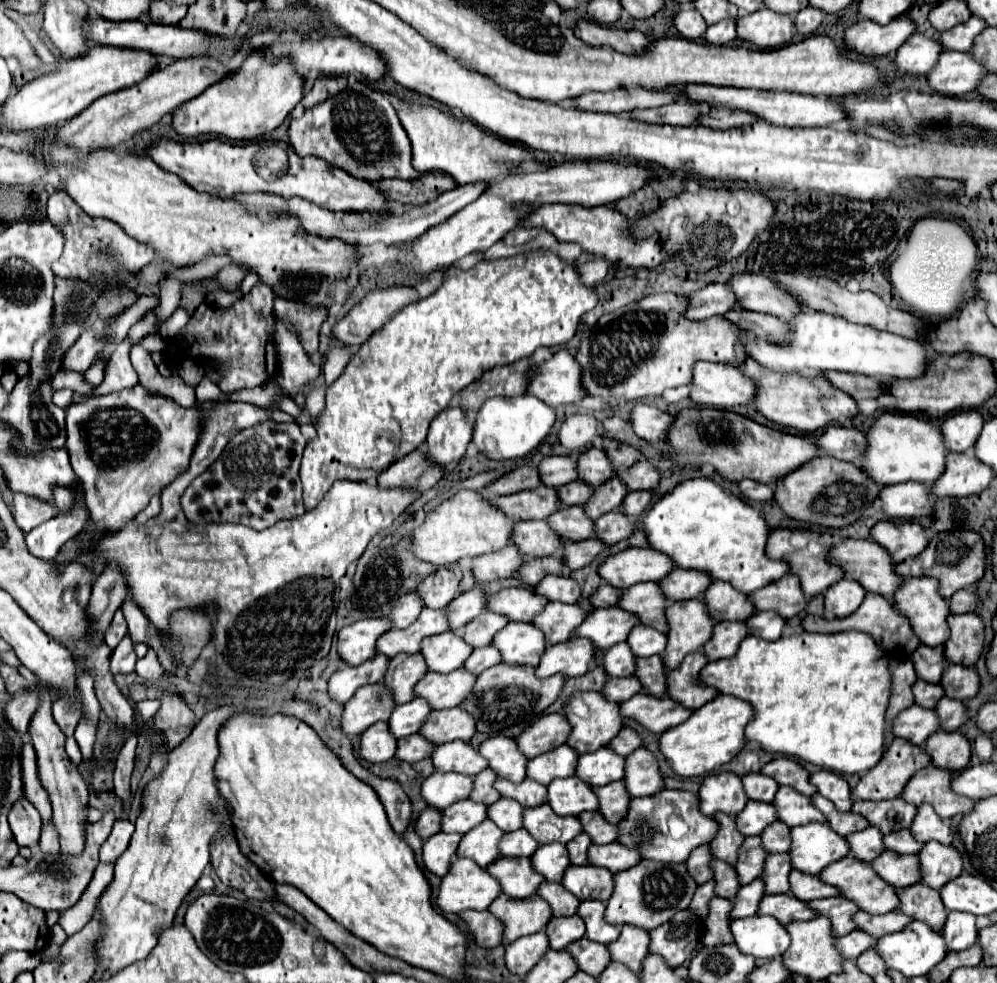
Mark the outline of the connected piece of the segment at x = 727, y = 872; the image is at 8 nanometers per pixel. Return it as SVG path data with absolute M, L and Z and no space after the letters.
M713 860L711 870L713 870L713 880L715 880L715 896L733 898L739 890L739 880L737 880L735 868L727 862Z

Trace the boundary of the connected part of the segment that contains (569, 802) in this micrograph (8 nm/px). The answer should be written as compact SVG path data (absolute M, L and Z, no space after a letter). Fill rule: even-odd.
M577 776L557 778L547 784L547 804L559 816L579 816L585 810L597 810L599 800L591 786Z

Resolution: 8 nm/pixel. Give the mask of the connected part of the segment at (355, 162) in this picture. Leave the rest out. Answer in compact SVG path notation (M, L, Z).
M351 82L349 88L345 88L341 94L321 102L319 106L305 110L301 118L293 118L289 126L289 140L291 146L299 156L317 156L331 166L339 166L341 170L353 174L355 178L363 180L383 180L383 178L401 178L411 180L417 178L419 172L411 166L411 142L407 138L407 132L403 130L399 116L391 102L377 90L371 90L369 86L363 86L361 82Z

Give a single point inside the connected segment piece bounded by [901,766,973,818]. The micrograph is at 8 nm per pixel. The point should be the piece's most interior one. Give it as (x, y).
(931, 785)

